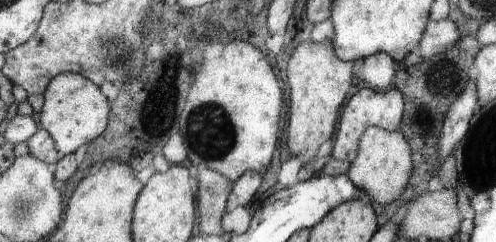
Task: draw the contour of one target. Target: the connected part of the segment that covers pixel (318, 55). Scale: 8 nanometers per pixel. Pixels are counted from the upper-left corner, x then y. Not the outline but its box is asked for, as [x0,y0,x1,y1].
[287,38,353,164]

